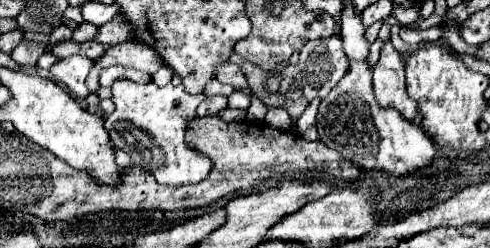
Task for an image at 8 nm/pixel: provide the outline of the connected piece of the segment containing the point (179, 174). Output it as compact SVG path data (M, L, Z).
M125 79L113 83L111 91L115 111L107 117L105 127L113 145L131 155L135 167L149 171L163 185L191 185L203 181L209 175L213 161L191 149L185 141L189 121L195 119L195 109L205 99L205 95L189 95L183 85L137 85Z

